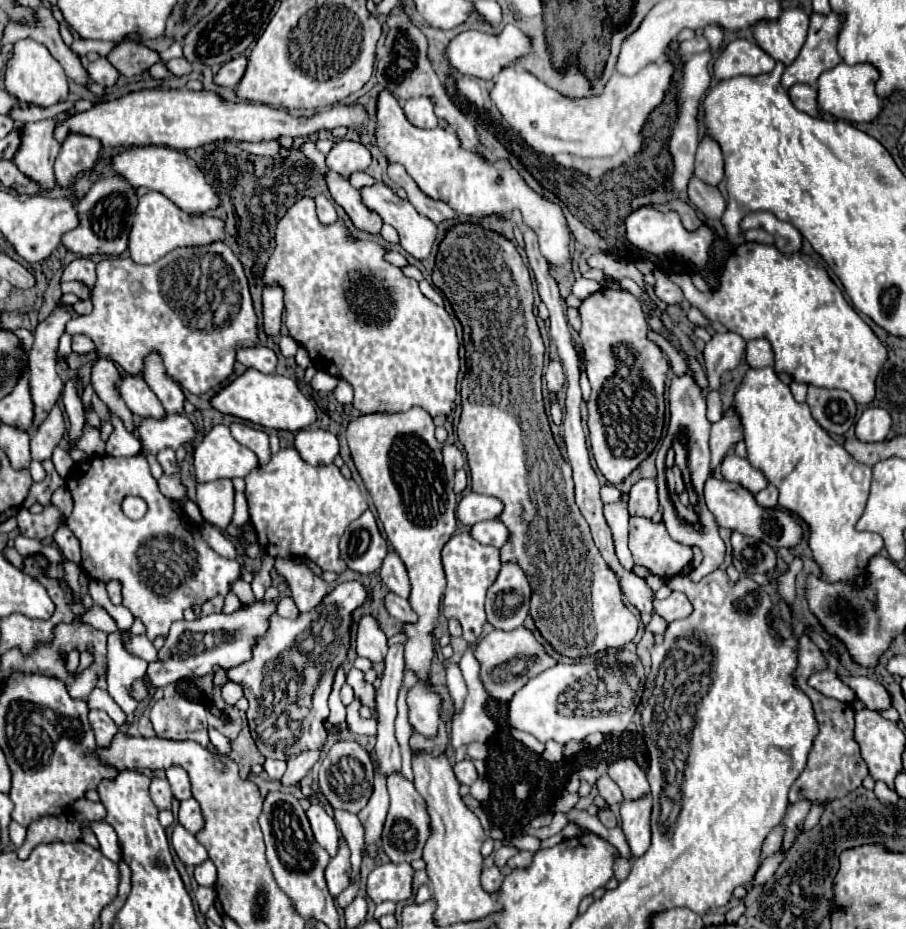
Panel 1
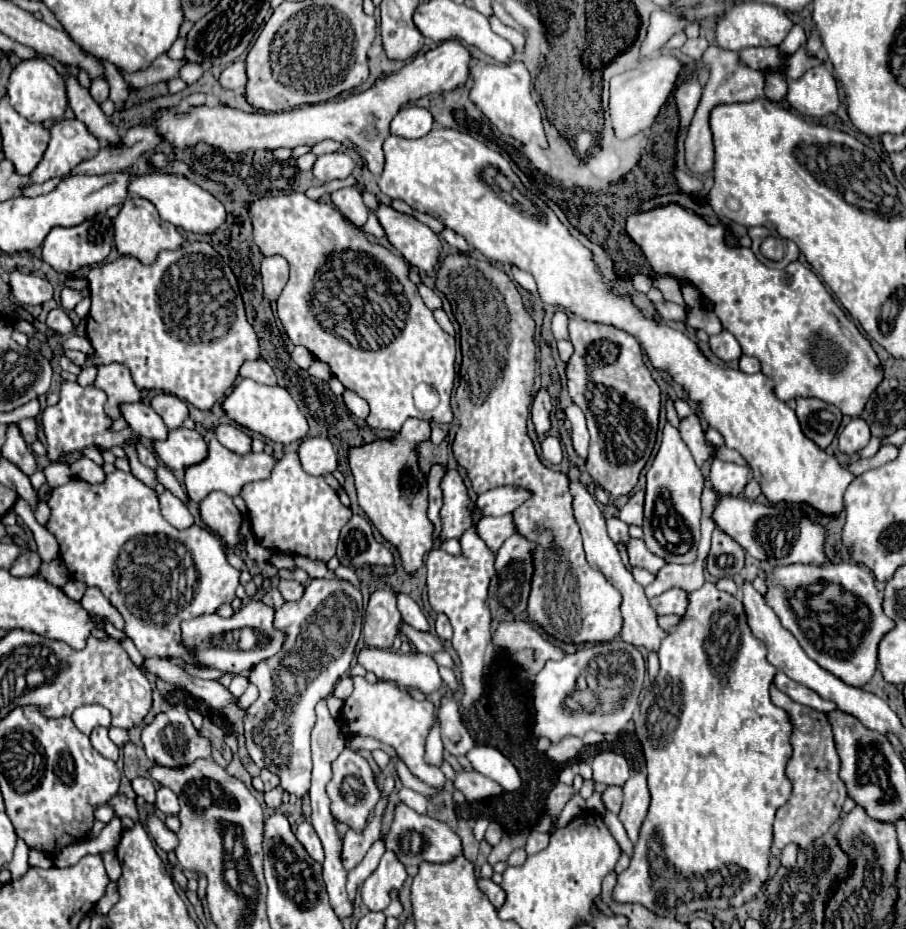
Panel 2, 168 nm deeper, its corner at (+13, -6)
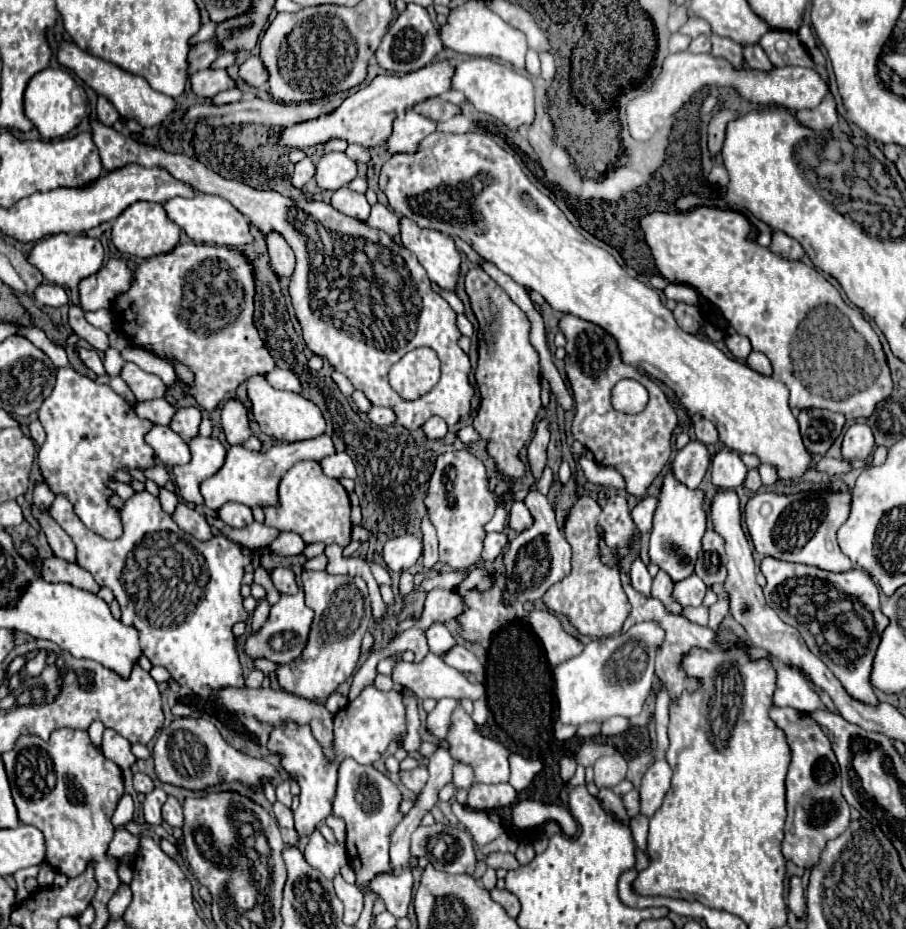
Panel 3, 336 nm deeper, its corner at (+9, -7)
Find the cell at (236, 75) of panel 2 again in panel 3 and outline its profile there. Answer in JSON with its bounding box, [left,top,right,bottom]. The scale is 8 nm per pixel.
[239,57,269,87]

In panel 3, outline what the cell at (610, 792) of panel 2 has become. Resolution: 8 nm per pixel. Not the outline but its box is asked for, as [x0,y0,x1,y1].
[623,789,639,817]

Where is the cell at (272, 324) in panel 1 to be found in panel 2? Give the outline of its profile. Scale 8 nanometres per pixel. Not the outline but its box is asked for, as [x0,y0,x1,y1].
[261,256,289,304]

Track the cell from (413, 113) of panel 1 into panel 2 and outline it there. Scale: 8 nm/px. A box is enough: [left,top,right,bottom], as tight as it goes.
[391,104,433,138]

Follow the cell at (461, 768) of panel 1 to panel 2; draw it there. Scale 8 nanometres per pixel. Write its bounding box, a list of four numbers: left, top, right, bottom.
[453,770,503,802]

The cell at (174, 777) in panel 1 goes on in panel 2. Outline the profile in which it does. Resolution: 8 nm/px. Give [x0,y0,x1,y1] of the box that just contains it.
[155,786,179,814]

